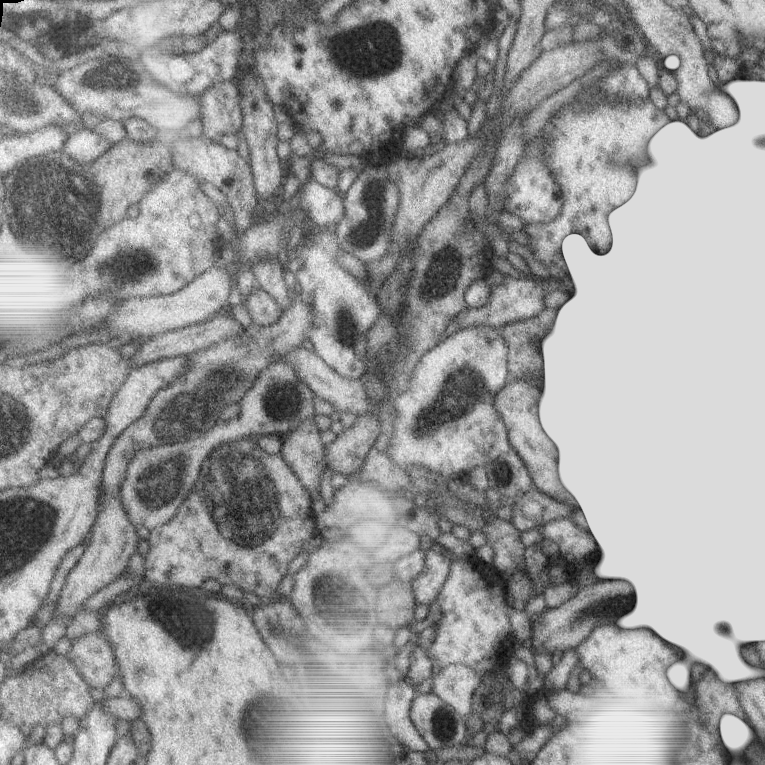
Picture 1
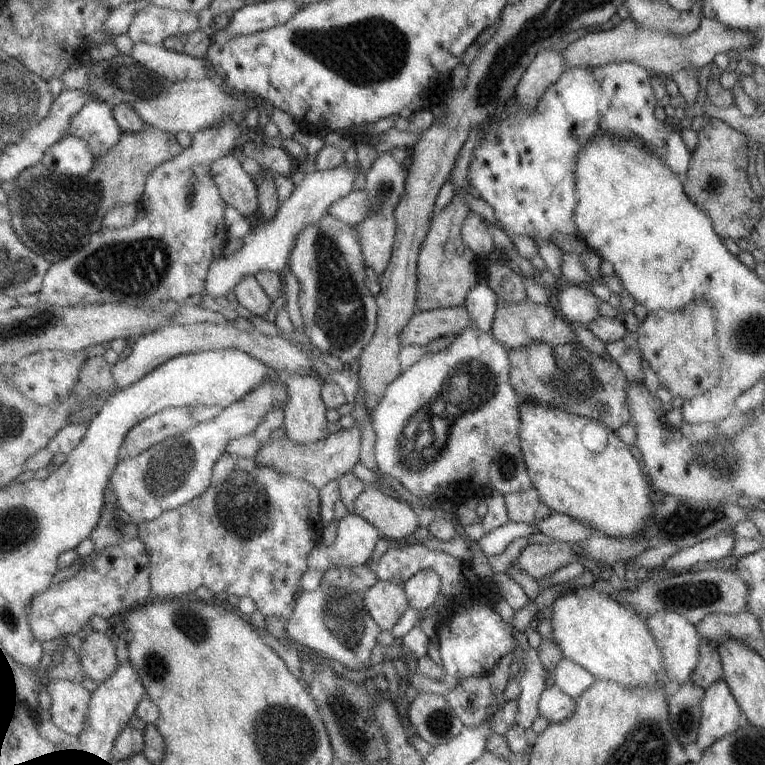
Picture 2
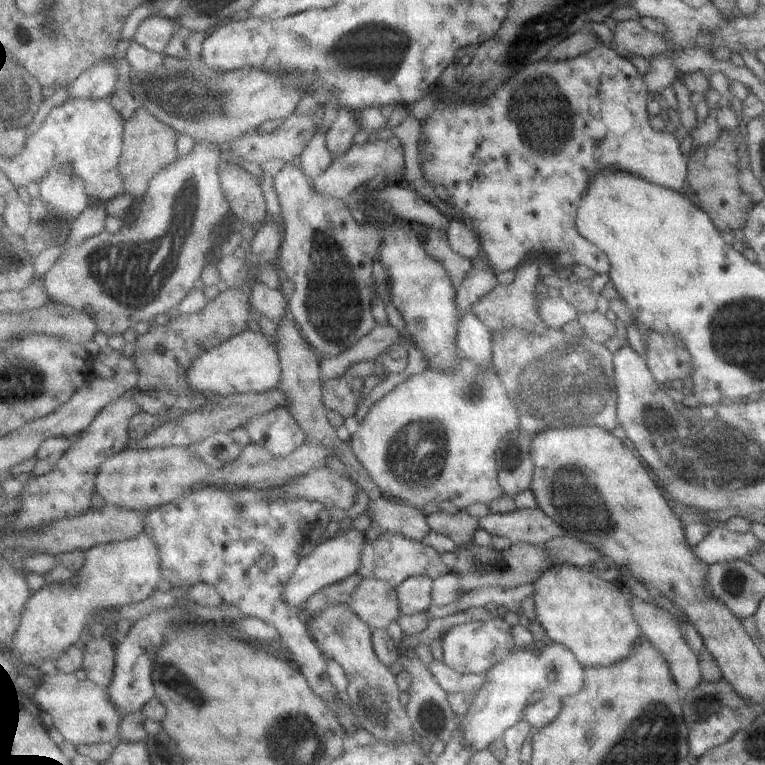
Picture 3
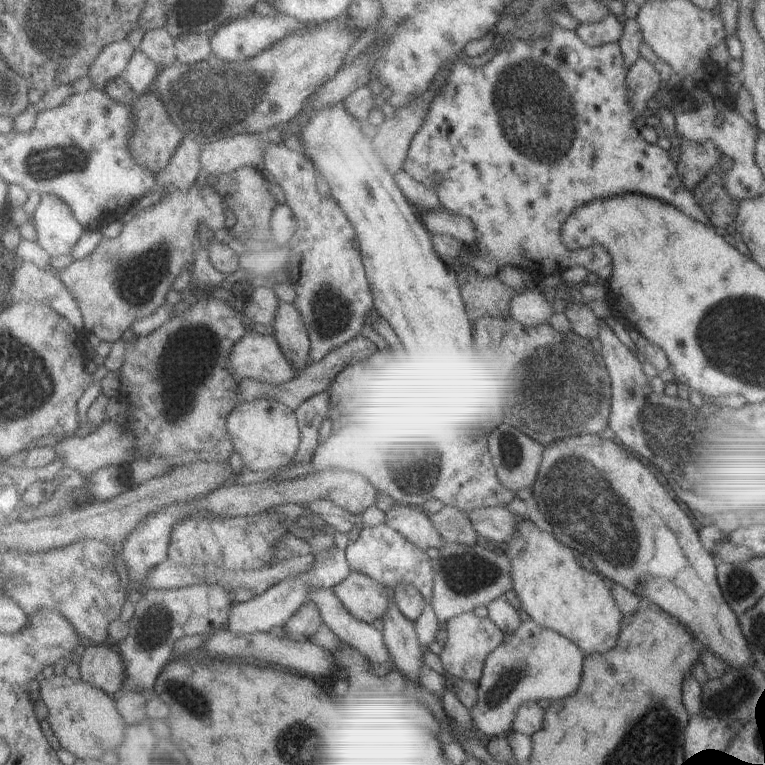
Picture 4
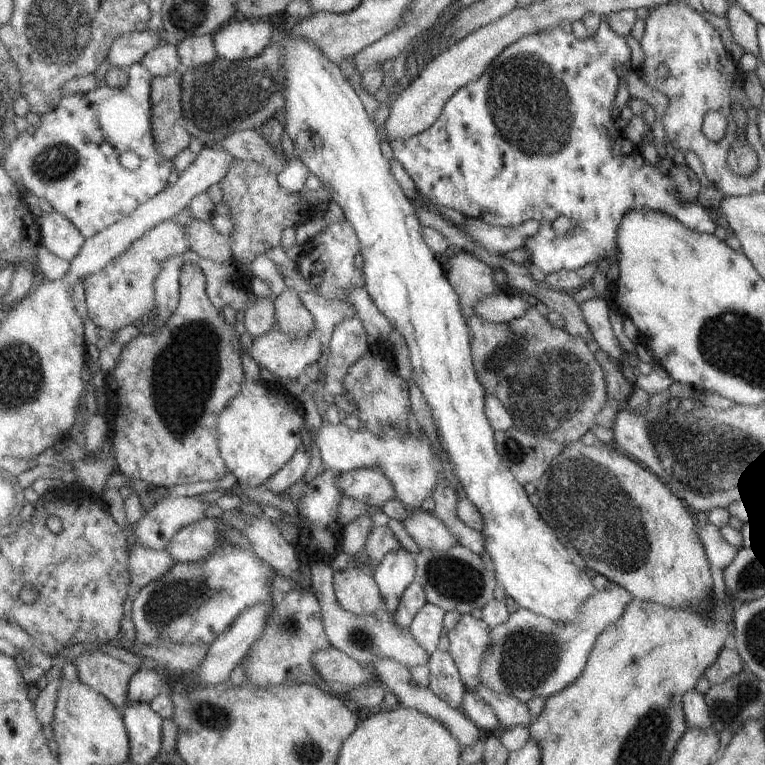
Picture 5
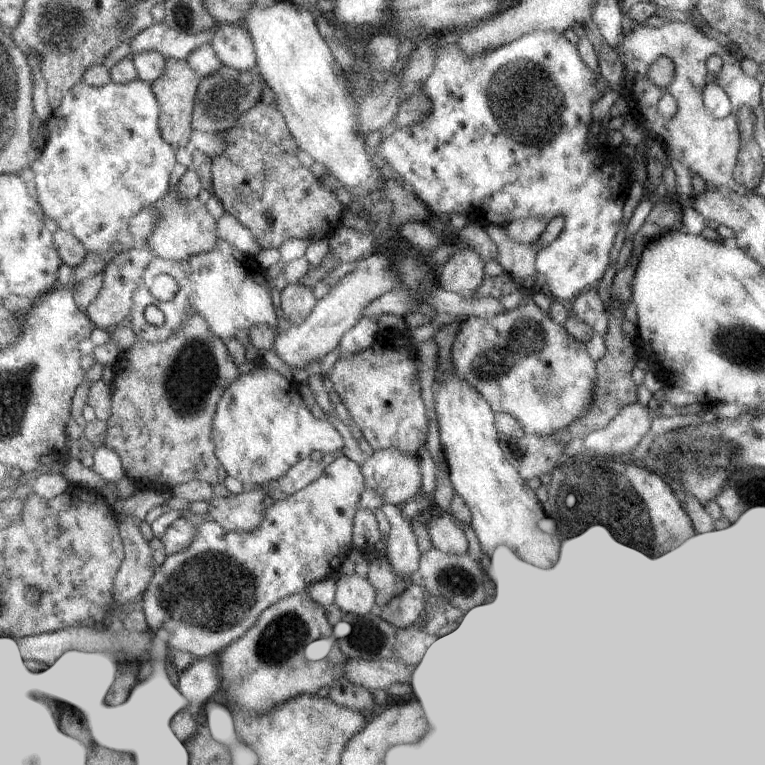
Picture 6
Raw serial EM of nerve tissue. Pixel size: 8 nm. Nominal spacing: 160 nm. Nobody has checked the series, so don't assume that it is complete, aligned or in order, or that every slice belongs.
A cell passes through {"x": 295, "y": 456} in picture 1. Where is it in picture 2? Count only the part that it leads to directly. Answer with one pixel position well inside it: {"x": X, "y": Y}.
{"x": 306, "y": 422}

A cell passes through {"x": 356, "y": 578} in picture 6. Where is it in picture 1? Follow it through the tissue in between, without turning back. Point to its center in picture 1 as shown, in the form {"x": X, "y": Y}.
{"x": 397, "y": 601}

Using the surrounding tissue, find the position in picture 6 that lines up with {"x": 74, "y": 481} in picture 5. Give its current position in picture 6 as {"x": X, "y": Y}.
{"x": 74, "y": 481}

